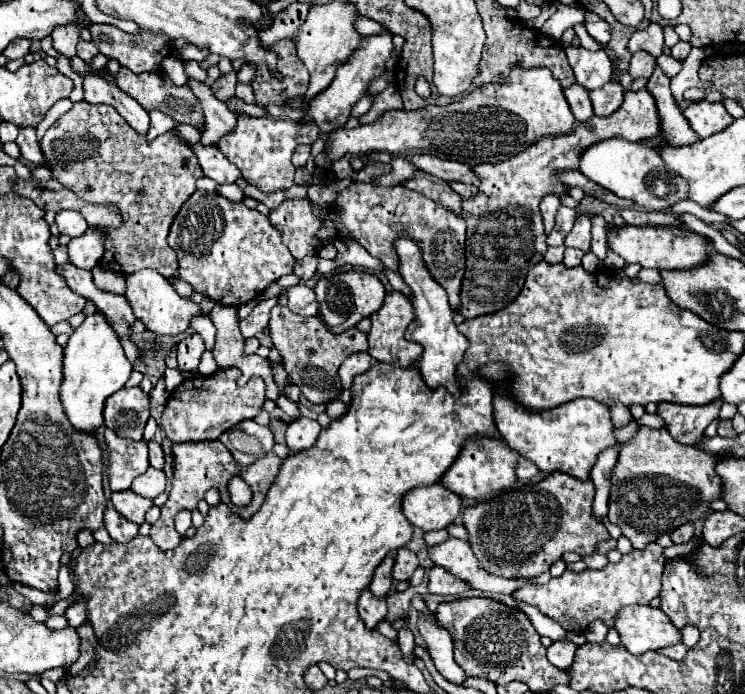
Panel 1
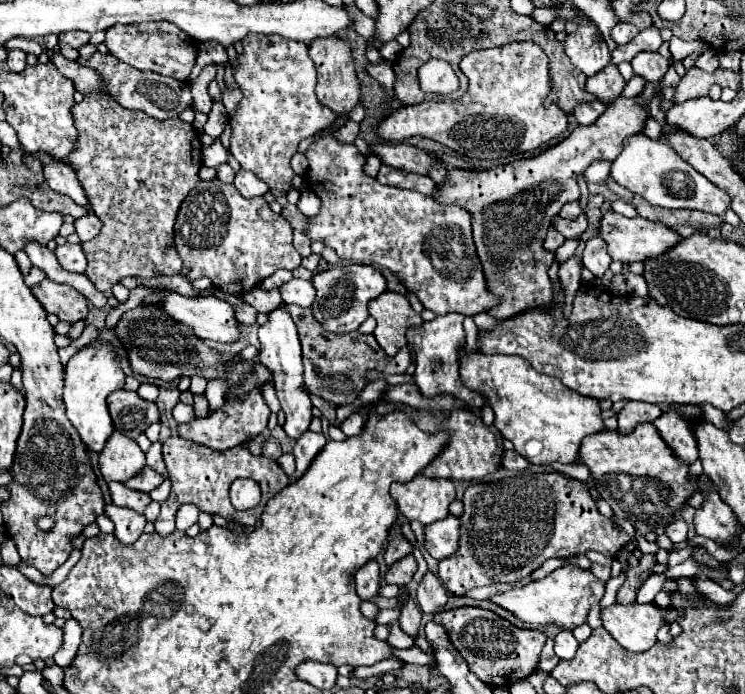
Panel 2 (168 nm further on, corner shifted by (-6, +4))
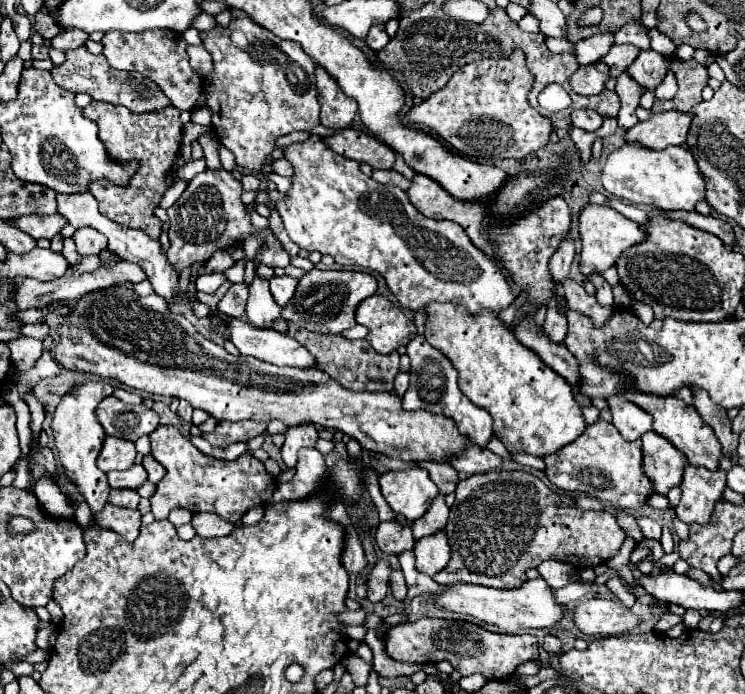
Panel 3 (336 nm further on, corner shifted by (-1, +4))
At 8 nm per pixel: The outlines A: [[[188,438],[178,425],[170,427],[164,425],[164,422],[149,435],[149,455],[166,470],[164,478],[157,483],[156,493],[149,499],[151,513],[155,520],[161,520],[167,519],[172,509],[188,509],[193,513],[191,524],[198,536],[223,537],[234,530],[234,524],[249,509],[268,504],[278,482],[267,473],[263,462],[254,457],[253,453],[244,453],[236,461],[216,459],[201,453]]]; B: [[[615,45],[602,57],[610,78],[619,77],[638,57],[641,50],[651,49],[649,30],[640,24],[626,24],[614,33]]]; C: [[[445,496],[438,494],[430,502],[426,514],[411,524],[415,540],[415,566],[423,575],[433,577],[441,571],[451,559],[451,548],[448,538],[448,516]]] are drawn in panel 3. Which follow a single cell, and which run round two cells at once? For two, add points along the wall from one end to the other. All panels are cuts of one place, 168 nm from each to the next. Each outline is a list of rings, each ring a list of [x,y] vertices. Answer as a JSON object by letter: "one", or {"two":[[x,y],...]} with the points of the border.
{"A":{"two":[[193,513],[200,511],[214,512],[233,524]]},"B":{"two":[[615,44],[628,43],[641,49]]},"C":{"two":[[445,530],[441,529],[422,536],[415,541]]}}

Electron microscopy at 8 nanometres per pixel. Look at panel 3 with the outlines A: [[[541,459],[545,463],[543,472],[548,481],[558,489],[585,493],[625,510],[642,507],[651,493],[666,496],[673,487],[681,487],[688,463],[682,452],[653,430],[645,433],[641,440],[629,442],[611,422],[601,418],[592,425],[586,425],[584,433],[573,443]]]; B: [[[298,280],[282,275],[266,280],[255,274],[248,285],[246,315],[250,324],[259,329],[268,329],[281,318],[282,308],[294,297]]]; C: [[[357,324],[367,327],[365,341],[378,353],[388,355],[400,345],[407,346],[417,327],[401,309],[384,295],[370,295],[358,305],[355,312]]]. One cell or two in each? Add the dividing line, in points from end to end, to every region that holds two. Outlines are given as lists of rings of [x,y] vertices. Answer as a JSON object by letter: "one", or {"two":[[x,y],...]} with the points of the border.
{"A":{"two":[[641,440],[641,470],[651,482],[653,492]]},"B":{"two":[[269,280],[268,287],[271,296],[282,307]]},"C":"one"}

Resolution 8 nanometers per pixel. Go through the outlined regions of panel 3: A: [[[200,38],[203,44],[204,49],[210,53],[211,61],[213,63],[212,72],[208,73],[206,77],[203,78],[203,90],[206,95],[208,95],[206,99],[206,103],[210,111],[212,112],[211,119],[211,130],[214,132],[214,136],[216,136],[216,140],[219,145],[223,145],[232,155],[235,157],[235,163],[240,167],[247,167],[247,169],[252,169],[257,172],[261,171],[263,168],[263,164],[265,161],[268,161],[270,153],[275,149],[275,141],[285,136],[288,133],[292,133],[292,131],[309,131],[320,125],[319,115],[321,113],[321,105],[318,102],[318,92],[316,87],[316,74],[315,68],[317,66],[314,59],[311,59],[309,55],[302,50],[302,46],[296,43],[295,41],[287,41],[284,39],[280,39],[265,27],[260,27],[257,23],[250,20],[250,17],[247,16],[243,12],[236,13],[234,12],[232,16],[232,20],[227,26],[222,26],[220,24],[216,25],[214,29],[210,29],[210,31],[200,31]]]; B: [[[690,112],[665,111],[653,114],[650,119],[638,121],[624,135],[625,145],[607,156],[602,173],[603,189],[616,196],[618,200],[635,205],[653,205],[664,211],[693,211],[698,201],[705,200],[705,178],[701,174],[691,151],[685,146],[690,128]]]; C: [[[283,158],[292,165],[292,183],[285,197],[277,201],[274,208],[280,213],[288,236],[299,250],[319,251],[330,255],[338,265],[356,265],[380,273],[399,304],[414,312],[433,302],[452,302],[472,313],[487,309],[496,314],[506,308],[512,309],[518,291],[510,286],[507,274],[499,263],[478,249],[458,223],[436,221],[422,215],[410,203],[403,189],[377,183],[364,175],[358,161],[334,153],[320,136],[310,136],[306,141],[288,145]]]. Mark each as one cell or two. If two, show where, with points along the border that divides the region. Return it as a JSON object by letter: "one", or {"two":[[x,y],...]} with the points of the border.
{"A":"one","B":{"two":[[626,143],[637,143],[654,149],[661,149],[669,145],[683,145]]},"C":"one"}

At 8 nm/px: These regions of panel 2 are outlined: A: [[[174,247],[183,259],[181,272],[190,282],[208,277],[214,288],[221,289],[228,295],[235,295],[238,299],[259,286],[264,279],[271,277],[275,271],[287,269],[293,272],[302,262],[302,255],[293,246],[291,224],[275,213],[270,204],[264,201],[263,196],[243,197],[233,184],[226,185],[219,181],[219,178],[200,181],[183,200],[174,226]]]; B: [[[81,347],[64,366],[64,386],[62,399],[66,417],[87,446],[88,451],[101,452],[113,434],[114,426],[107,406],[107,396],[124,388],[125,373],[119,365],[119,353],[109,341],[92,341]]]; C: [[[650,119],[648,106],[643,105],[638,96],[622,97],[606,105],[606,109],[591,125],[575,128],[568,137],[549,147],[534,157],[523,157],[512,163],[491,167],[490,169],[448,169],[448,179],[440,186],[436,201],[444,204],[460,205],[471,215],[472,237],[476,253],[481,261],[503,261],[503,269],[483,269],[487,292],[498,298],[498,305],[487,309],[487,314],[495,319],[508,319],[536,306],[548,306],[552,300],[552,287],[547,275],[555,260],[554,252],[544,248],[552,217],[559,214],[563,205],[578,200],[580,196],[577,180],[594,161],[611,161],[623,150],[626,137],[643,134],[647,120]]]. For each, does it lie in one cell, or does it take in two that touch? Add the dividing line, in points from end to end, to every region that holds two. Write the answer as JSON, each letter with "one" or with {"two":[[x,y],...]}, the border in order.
{"A":"one","B":"one","C":"one"}

